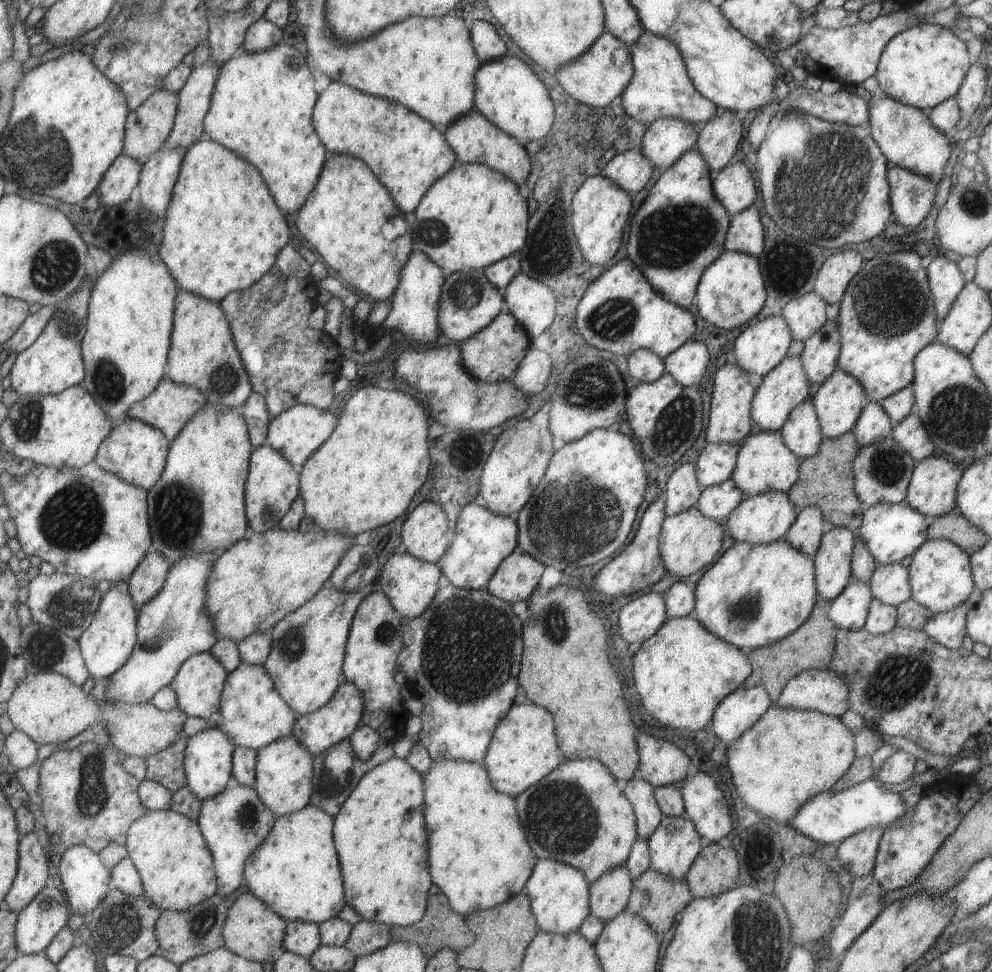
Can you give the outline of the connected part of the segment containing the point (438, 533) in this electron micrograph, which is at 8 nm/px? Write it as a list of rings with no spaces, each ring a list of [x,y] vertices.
[[[421,502],[409,512],[400,530],[405,552],[430,563],[443,556],[453,535],[445,512],[433,502]]]

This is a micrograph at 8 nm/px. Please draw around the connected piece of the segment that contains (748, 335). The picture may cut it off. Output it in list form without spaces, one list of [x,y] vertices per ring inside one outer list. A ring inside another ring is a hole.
[[[769,316],[745,328],[734,342],[735,366],[745,374],[766,375],[785,358],[791,334],[781,316]]]

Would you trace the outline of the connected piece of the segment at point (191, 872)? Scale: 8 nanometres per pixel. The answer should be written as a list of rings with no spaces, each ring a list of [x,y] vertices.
[[[169,810],[163,811],[147,811],[144,816],[137,818],[134,822],[131,822],[129,829],[127,830],[126,842],[125,845],[127,850],[127,857],[132,861],[132,864],[135,866],[135,870],[140,876],[144,896],[159,910],[171,910],[171,911],[185,911],[193,906],[199,904],[203,900],[214,896],[217,893],[217,884],[215,882],[215,872],[213,868],[213,862],[211,854],[205,845],[205,840],[201,835],[199,826],[195,820],[191,818],[186,818],[177,812]]]

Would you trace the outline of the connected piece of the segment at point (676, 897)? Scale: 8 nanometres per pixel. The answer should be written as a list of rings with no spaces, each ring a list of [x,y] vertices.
[[[649,867],[642,875],[632,880],[632,887],[626,909],[633,915],[640,916],[656,932],[658,940],[661,940],[669,926],[677,921],[681,912],[692,900],[693,895],[689,892],[688,884],[683,878],[675,880],[671,877],[661,875],[655,869]]]

